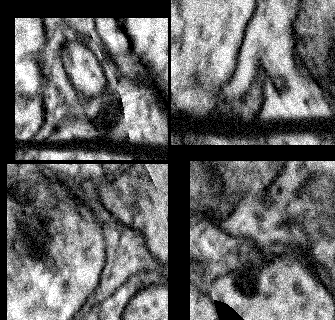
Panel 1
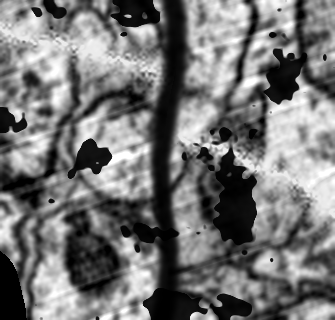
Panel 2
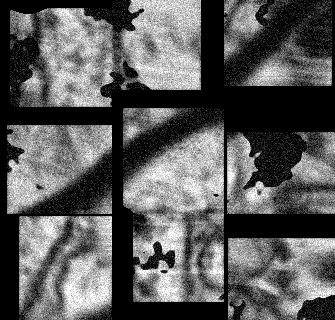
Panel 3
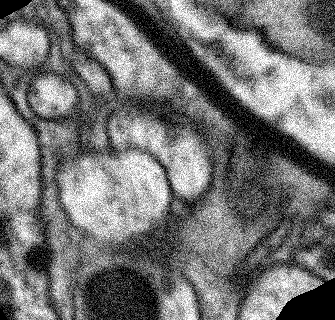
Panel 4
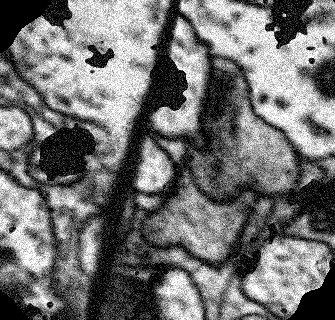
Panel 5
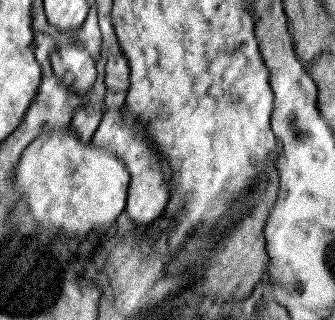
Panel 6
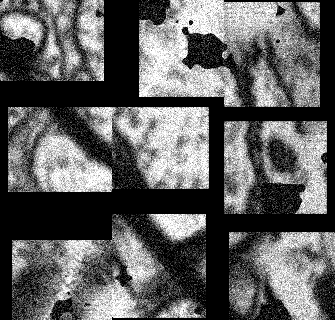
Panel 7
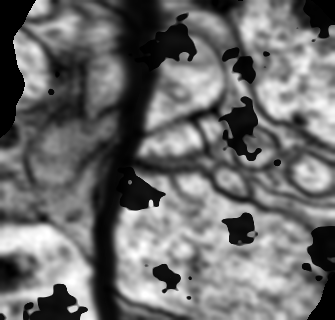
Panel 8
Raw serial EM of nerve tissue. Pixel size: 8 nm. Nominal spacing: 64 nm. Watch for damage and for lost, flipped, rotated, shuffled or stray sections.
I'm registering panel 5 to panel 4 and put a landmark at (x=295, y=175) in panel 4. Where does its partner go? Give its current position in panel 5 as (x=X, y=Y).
(x=252, y=148)

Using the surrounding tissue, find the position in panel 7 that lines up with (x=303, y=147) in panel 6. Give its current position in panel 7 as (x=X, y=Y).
(x=284, y=171)

